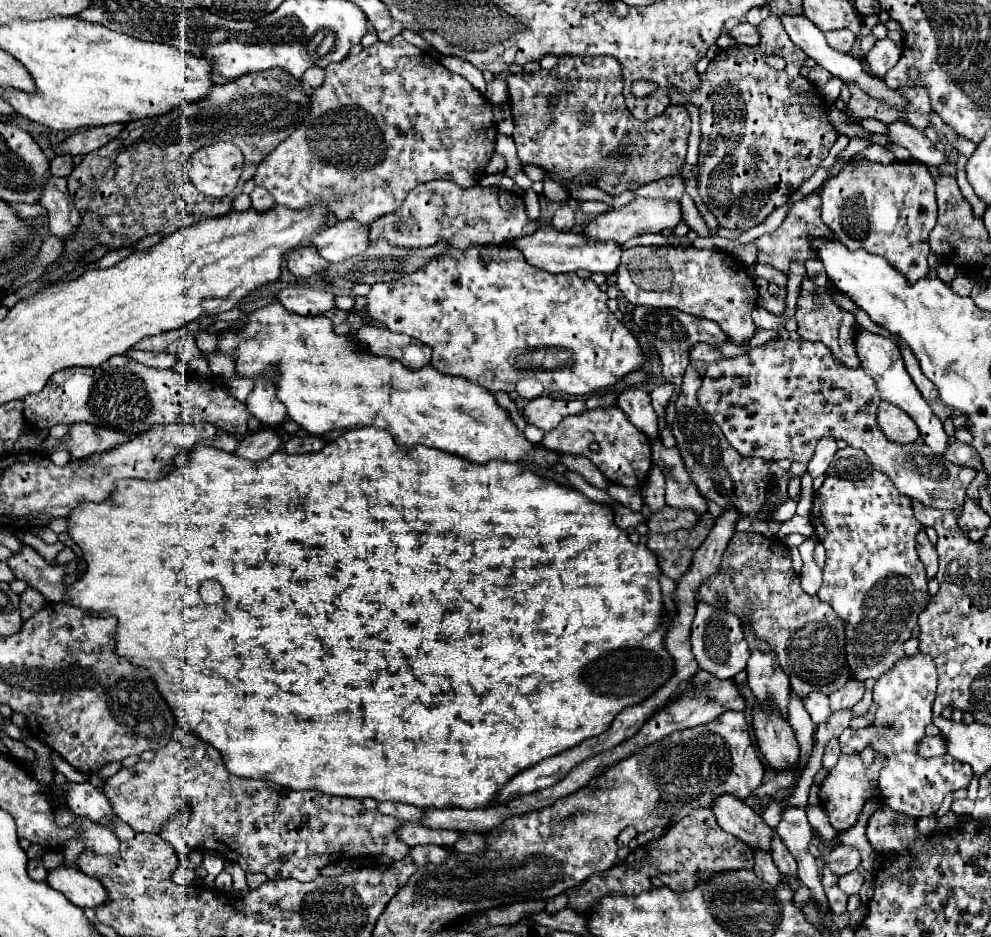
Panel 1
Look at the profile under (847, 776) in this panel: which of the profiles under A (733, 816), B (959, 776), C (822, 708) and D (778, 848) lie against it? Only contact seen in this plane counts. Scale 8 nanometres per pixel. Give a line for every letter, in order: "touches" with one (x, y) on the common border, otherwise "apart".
A: apart
B: touches (881, 768)
C: apart
D: apart

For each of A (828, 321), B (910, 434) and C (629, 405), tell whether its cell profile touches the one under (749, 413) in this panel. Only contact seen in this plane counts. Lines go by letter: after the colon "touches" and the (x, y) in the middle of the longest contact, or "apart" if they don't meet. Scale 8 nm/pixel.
A: touches (830, 355)
B: touches (884, 433)
C: apart

